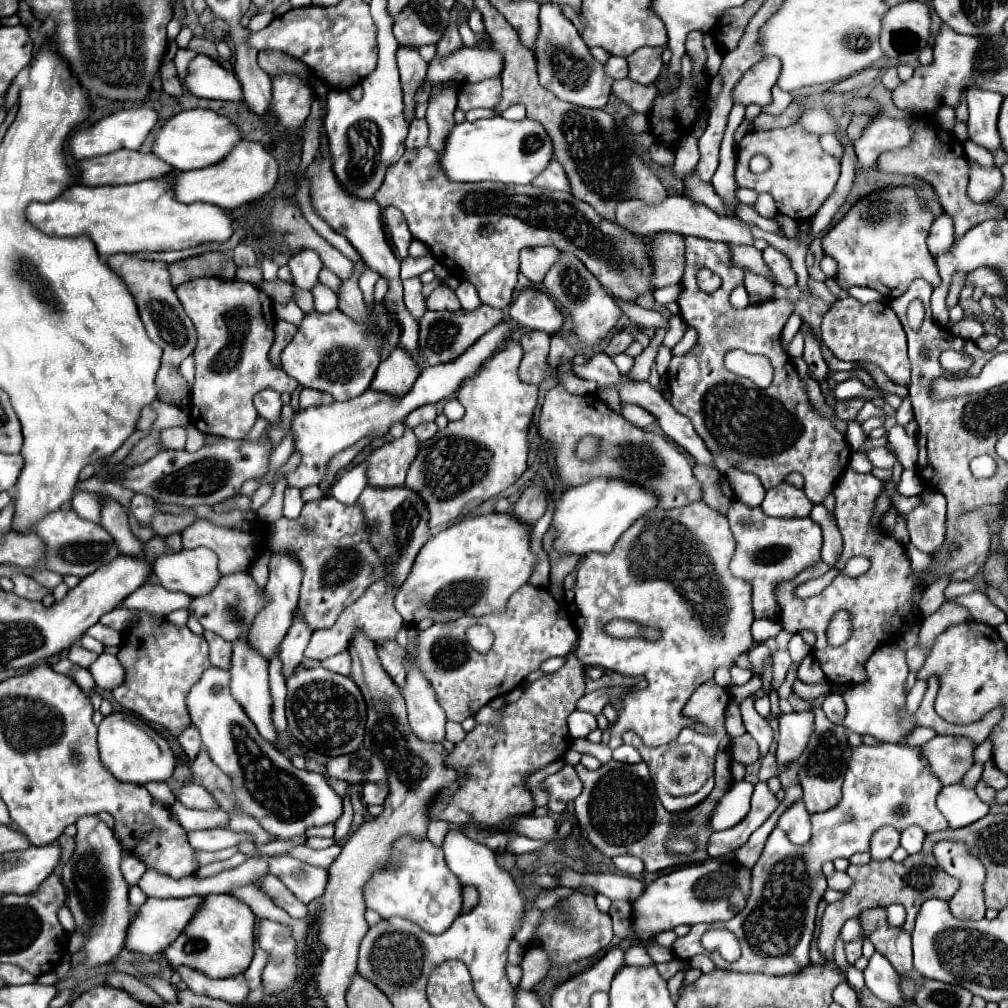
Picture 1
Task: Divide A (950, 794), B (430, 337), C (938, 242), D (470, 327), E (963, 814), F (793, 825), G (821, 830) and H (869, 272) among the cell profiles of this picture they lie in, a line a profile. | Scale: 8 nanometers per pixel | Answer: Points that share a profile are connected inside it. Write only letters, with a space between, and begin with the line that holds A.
A E
B D
C
F
G
H

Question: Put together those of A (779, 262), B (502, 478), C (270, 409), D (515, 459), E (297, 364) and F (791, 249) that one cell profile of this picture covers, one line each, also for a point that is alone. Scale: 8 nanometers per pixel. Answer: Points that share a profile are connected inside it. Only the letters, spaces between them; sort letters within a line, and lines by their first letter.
A
B D
C
E
F

